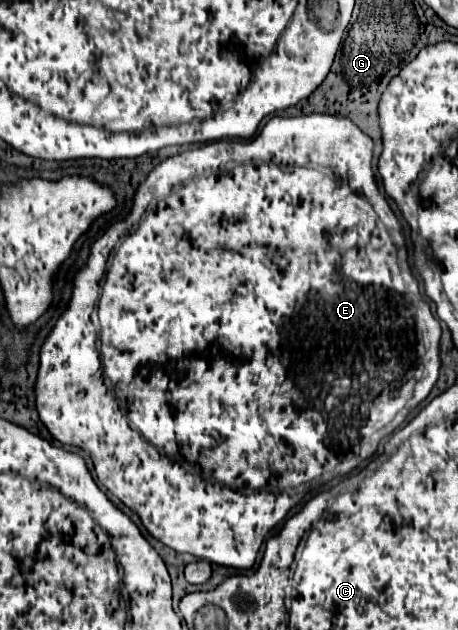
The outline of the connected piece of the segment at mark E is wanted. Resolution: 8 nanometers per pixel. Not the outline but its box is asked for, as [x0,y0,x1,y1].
[36,114,440,568]

